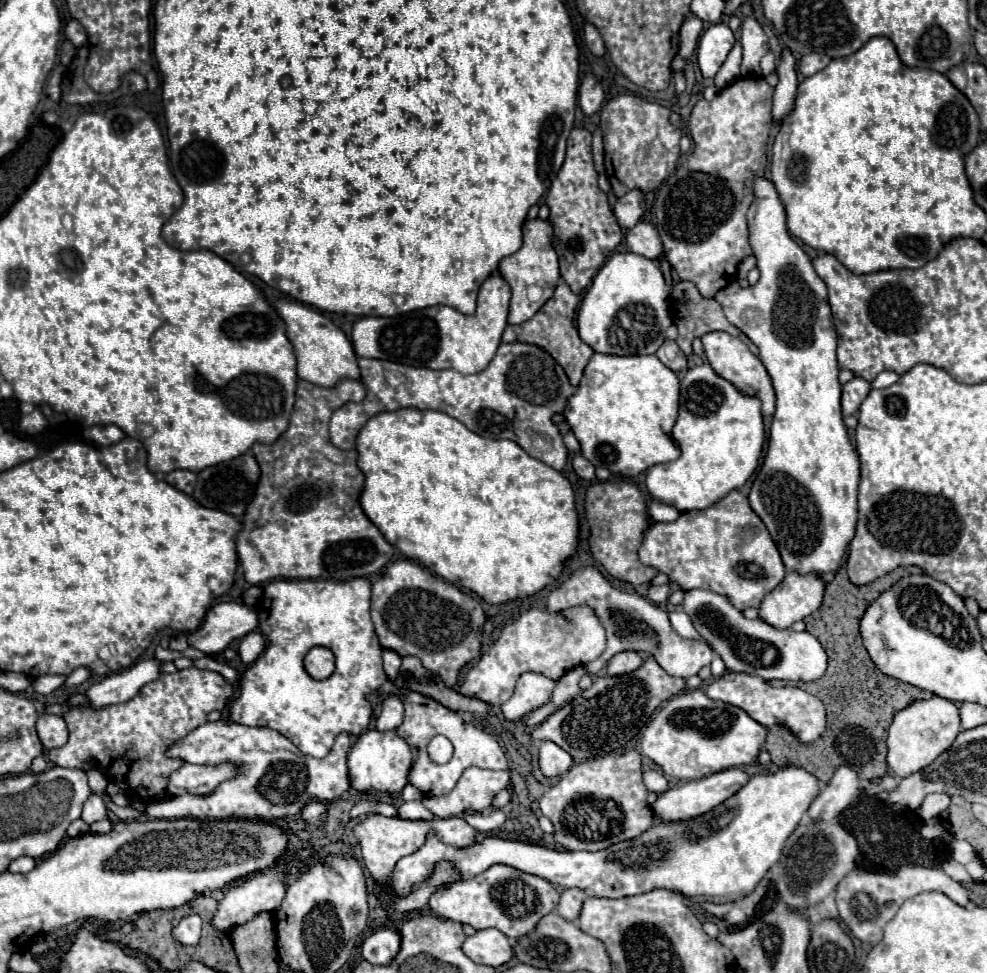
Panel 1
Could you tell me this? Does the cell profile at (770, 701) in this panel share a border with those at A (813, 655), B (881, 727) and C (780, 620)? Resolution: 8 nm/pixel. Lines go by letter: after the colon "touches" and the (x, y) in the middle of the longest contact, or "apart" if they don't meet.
A: touches (748, 673)
B: touches (795, 735)
C: apart

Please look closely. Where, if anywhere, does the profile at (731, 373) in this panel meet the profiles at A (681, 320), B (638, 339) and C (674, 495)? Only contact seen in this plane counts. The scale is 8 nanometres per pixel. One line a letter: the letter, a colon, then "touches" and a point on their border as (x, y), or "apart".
A: touches (733, 336)
B: apart
C: touches (735, 387)

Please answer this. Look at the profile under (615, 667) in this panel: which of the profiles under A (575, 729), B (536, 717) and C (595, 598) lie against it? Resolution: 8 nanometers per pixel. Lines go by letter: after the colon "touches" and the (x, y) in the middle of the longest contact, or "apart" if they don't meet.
A: touches (624, 674)
B: apart
C: touches (622, 652)

